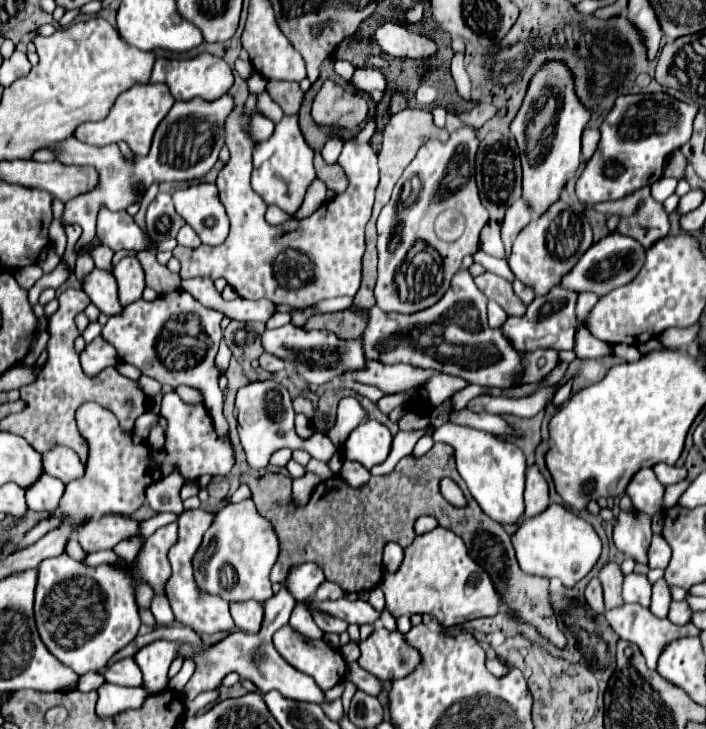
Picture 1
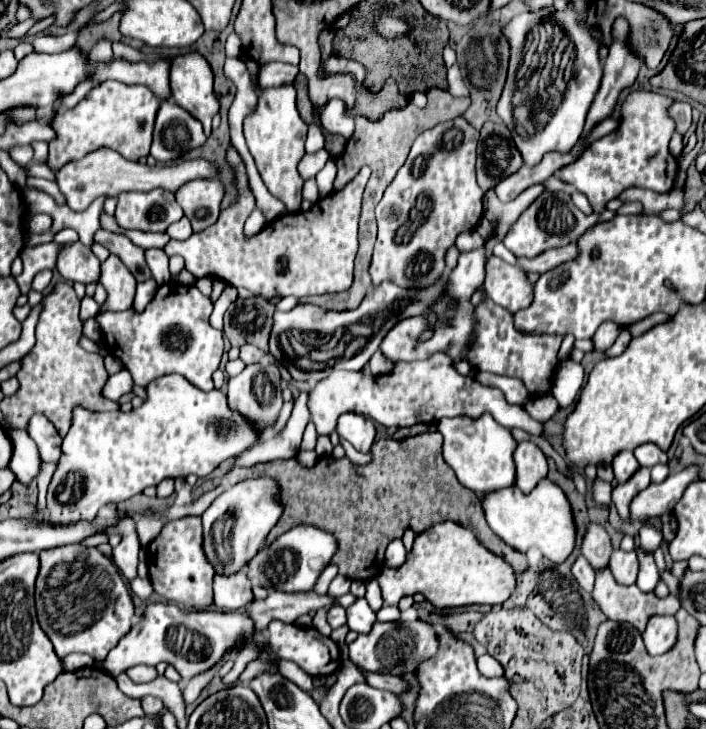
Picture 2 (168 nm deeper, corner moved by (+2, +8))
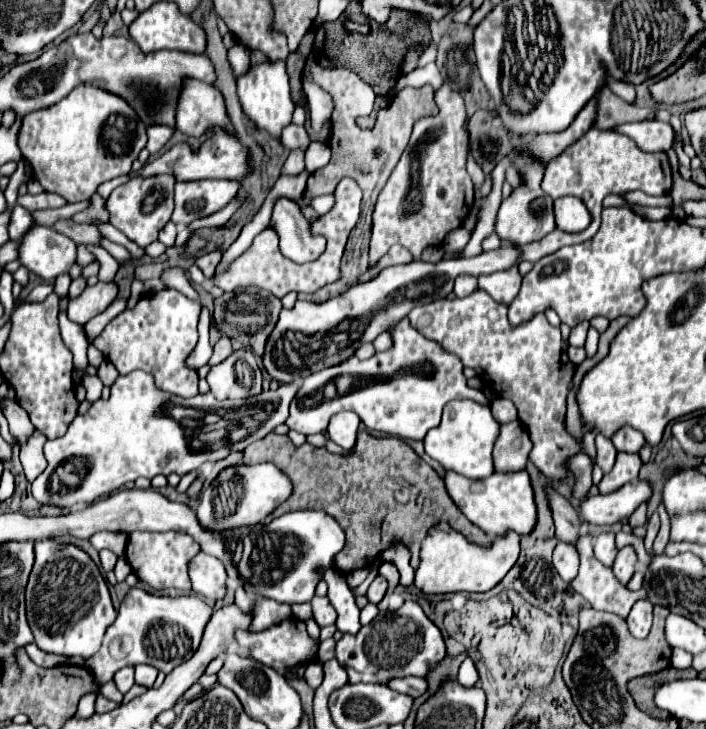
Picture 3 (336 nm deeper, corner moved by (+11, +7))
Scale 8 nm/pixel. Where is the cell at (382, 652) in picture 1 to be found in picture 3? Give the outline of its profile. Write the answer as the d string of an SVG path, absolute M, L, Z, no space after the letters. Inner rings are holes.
M404 602L396 612L380 612L358 634L344 634L336 644L336 660L346 668L350 682L386 684L392 678L428 676L430 670L446 656L442 632L428 620L418 602Z

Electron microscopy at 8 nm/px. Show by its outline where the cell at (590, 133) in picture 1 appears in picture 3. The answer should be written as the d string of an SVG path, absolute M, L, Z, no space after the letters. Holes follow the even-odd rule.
M658 120L622 124L616 130L630 136L644 152L668 152L674 140L672 126L668 122L658 122Z

